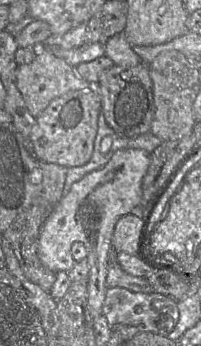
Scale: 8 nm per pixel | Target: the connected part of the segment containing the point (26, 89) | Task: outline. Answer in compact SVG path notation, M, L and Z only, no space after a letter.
M40 46L35 59L29 64L18 65L16 70L17 88L20 91L25 105L32 116L37 118L49 103L67 92L84 90L92 87L92 84L80 77L75 67L65 60L52 54L49 50Z

